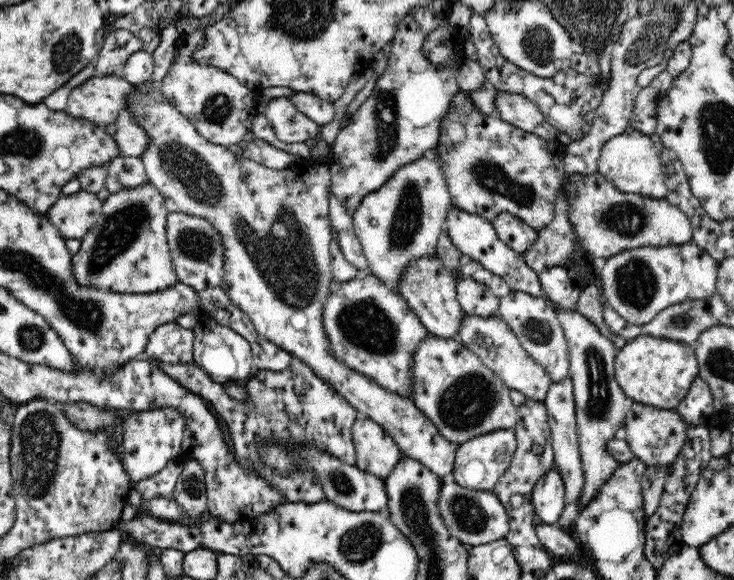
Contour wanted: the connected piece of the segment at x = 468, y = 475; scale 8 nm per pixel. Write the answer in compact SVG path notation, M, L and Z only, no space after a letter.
M514 429L495 430L463 442L458 446L456 458L452 462L454 481L462 488L475 491L492 491L508 468L508 464L514 456L514 450L516 450Z

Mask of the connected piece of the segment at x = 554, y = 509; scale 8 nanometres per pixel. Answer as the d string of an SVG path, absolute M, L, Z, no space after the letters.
M556 467L550 469L535 484L531 503L536 520L554 525L564 510L564 483Z

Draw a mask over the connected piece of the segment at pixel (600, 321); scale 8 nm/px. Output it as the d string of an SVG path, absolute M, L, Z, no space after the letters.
M598 282L590 284L582 290L578 300L578 312L586 317L589 322L596 326L597 332L602 334L604 338L610 340L612 345L618 350L626 345L628 341L622 339L618 335L614 335L608 326L605 326L604 317L602 316L604 300L601 288Z

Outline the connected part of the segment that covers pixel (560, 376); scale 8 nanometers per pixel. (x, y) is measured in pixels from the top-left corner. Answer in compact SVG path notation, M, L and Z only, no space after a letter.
M512 291L499 299L496 315L504 319L516 334L524 350L528 351L538 365L542 365L552 383L563 381L569 376L569 348L565 333L555 308L547 301L521 291Z

